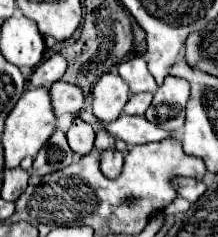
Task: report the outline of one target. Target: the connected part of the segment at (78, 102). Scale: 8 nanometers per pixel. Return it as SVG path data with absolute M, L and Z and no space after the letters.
M56 81L50 87L50 95L52 95L52 105L56 115L64 115L64 113L72 113L78 115L84 107L84 93L78 85L66 83L66 81Z

